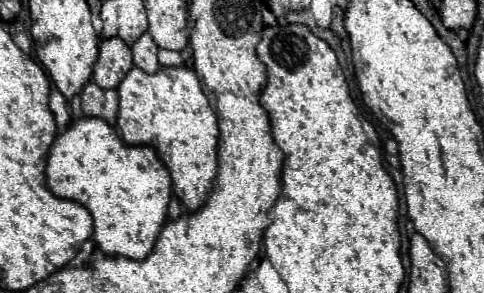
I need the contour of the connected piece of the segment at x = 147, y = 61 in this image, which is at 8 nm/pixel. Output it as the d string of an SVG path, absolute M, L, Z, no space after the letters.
M144 32L134 44L132 44L132 54L134 54L134 64L138 68L142 68L144 72L158 72L160 64L158 64L158 46L152 40L152 36L148 32Z

